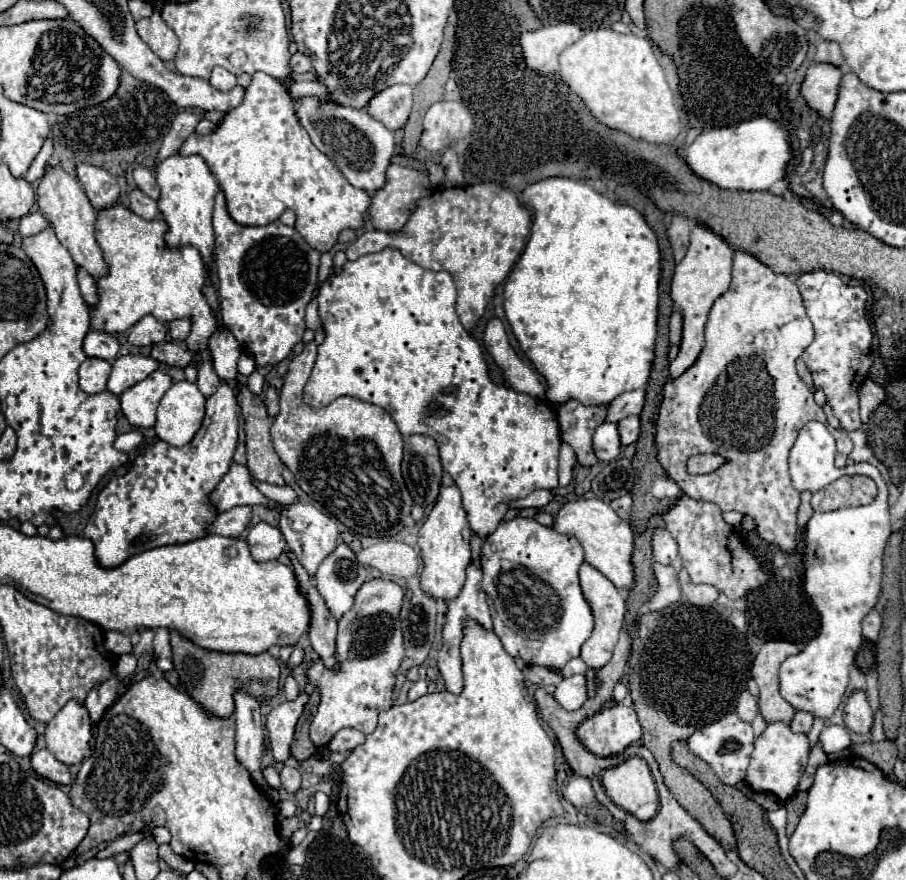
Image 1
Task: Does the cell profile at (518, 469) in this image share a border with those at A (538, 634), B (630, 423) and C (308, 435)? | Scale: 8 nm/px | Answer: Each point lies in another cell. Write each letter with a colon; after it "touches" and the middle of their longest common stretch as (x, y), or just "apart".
A: touches (495, 529)
B: apart
C: touches (346, 395)

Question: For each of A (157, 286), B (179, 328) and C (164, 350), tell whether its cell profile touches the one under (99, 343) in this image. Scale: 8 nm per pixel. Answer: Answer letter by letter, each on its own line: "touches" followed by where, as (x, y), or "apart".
A: touches (103, 331)
B: apart
C: apart

